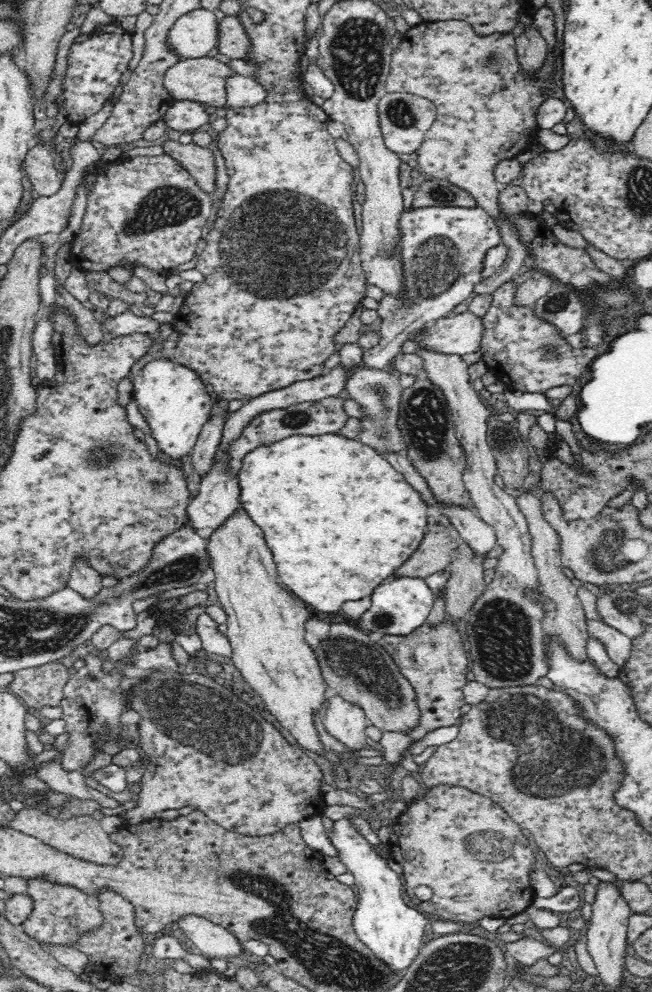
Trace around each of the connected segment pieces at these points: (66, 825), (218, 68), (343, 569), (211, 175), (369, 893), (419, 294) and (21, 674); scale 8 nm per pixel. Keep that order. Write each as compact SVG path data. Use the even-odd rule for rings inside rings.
M25 806L16 812L15 817L15 820L9 822L9 828L14 828L18 832L37 838L44 844L57 848L60 852L65 852L82 860L114 865L120 862L120 856L123 855L122 848L110 840L109 835L102 830L100 821L92 816L84 815L70 818L70 820L58 820L58 818L48 814L46 808Z
M202 57L199 59L178 59L176 64L172 64L160 82L160 88L164 94L168 95L173 102L180 103L192 101L193 103L207 104L225 109L226 91L224 80L230 76L232 70L226 63L222 63L211 57Z
M337 433L311 437L296 435L281 440L279 443L271 444L270 447L260 447L243 458L243 465L238 473L242 504L244 504L244 508L248 508L248 514L252 516L252 520L256 520L256 524L260 524L262 530L264 530L266 544L270 546L270 550L274 554L274 560L278 564L278 572L280 572L280 578L282 578L280 582L286 588L294 590L306 604L310 604L312 608L316 608L320 612L340 612L344 602L360 600L364 596L370 596L372 590L382 580L392 576L410 558L410 554L422 542L426 531L428 517L426 510L428 510L428 506L422 501L420 495L404 482L404 478L376 450L372 450L370 446L364 446L364 444L360 444L354 439L343 437Z
M166 138L161 145L163 152L182 165L200 184L200 188L208 193L215 190L215 161L208 147L200 147L193 142L182 144L172 138Z
M348 817L336 820L332 824L332 830L326 832L325 837L329 845L336 848L336 857L346 866L346 872L354 876L353 888L358 904L353 916L353 927L359 939L382 960L394 966L394 969L403 971L414 962L419 953L424 928L430 920L404 902L402 894L405 886L402 884L402 878L388 866L380 849L370 844Z
M429 205L428 207L423 208L414 209L412 207L410 209L404 209L404 211L400 214L399 220L397 221L397 240L394 243L391 243L388 247L381 245L381 248L378 249L377 252L377 254L380 255L380 258L383 259L384 257L388 257L388 259L391 259L394 257L396 262L401 264L402 280L401 286L397 289L395 297L382 296L382 299L379 301L377 313L379 314L379 318L381 318L381 323L377 323L376 326L379 328L378 333L381 338L377 346L374 346L369 350L365 350L363 359L365 360L367 366L378 369L391 368L393 360L396 358L396 356L401 354L402 348L404 348L404 344L406 344L408 340L410 340L412 336L416 334L416 332L422 330L422 328L432 323L435 323L437 320L451 316L452 310L454 310L458 304L462 304L466 298L470 298L470 296L472 296L472 292L475 291L476 286L478 286L478 284L484 280L481 277L481 271L483 268L482 258L484 258L484 252L501 243L498 227L499 224L494 219L492 219L484 209L478 207L463 208L456 206L448 207Z
M45 664L31 669L24 669L13 673L14 679L9 684L10 690L14 695L21 698L26 706L40 709L45 705L58 707L64 699L66 684L71 677L69 664Z

